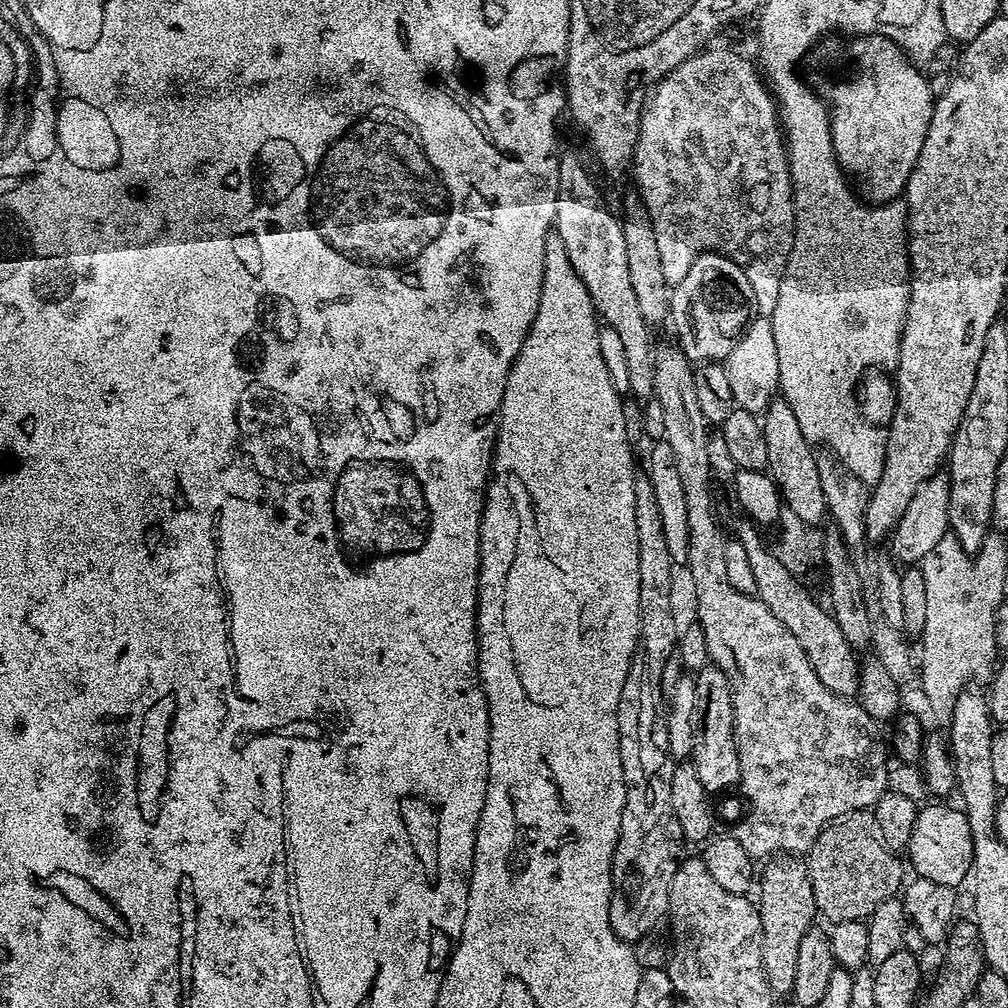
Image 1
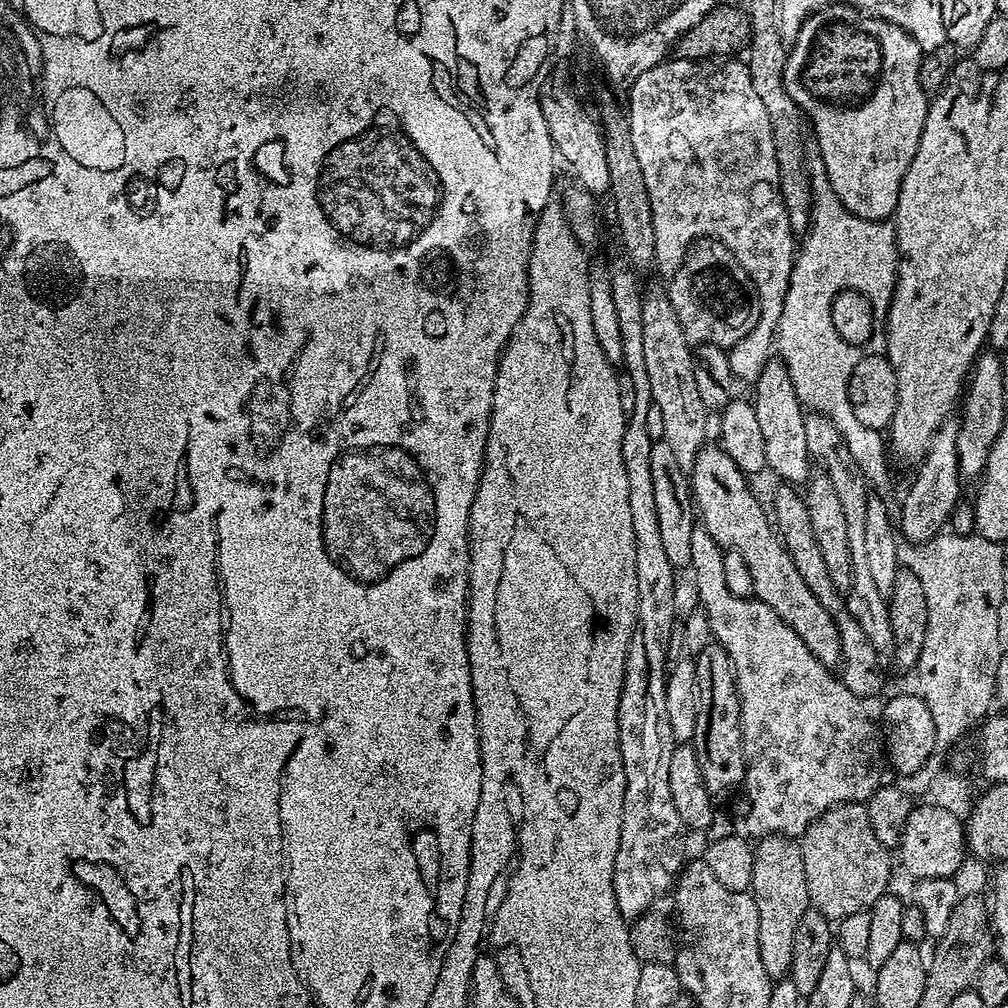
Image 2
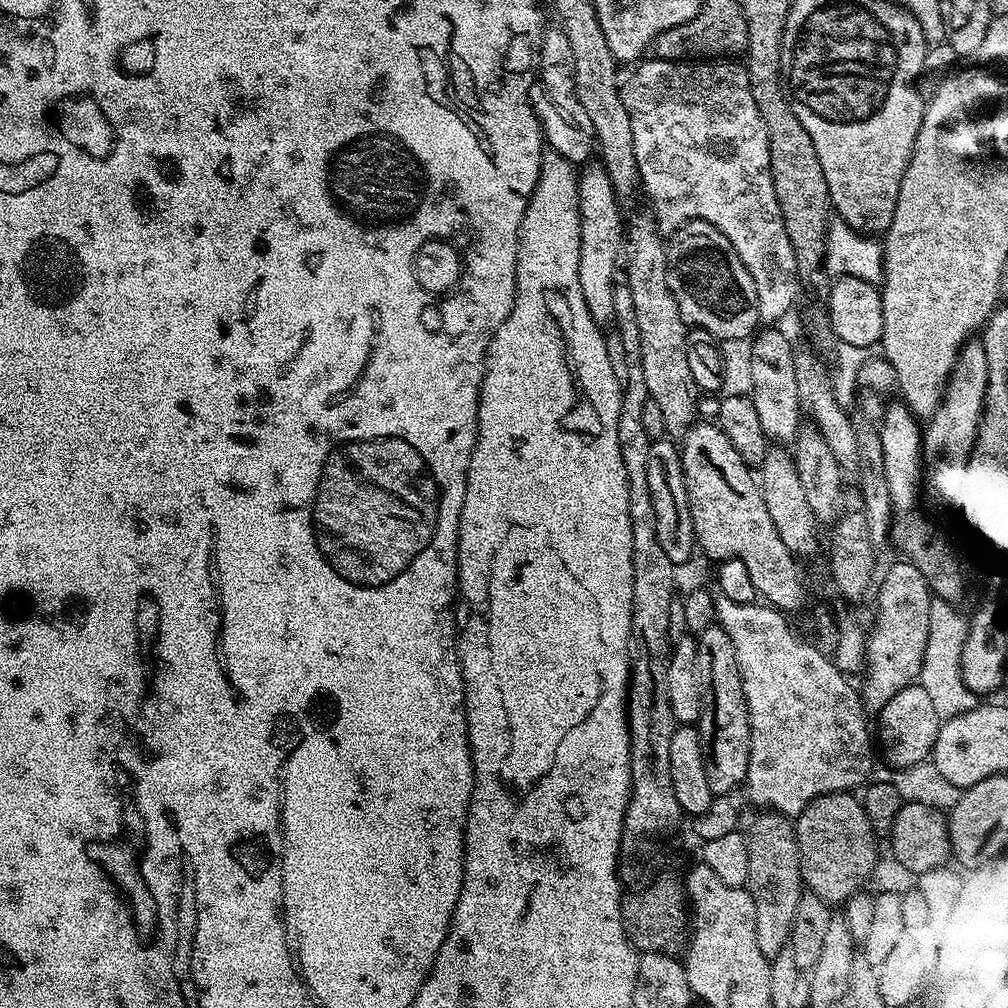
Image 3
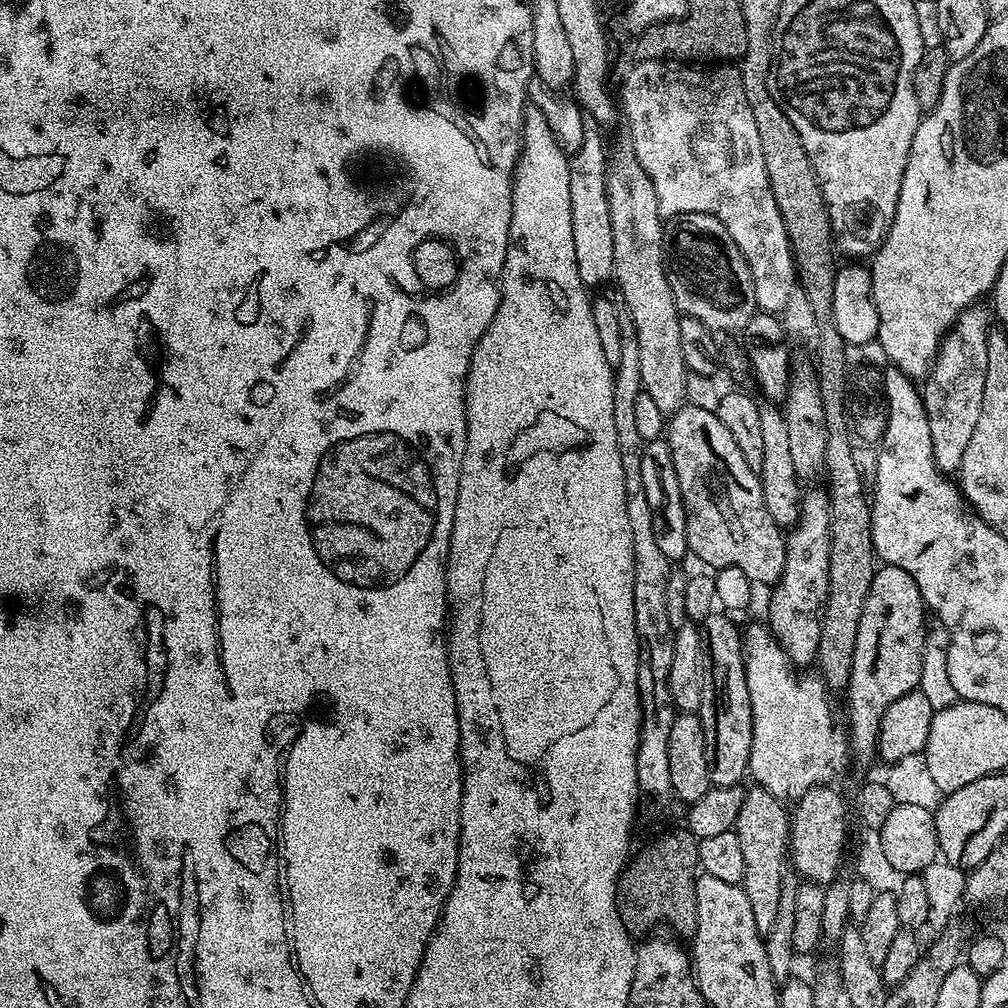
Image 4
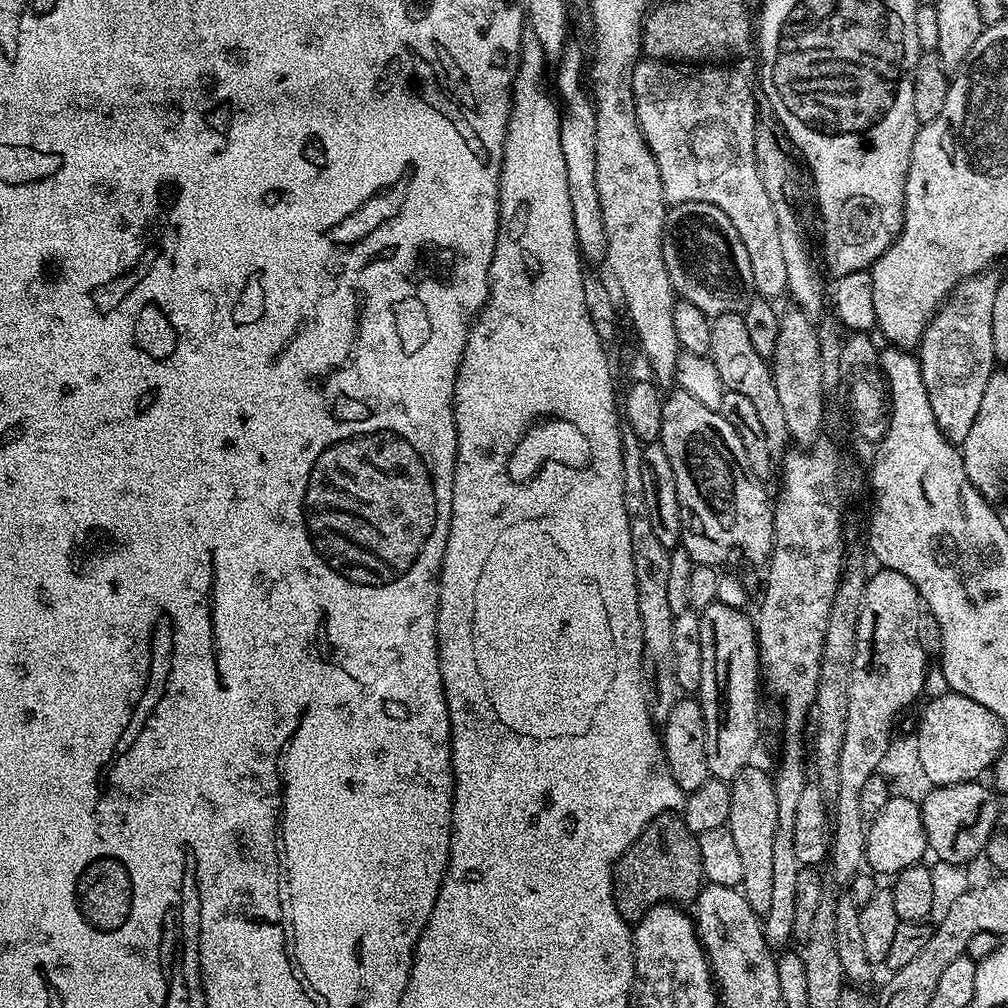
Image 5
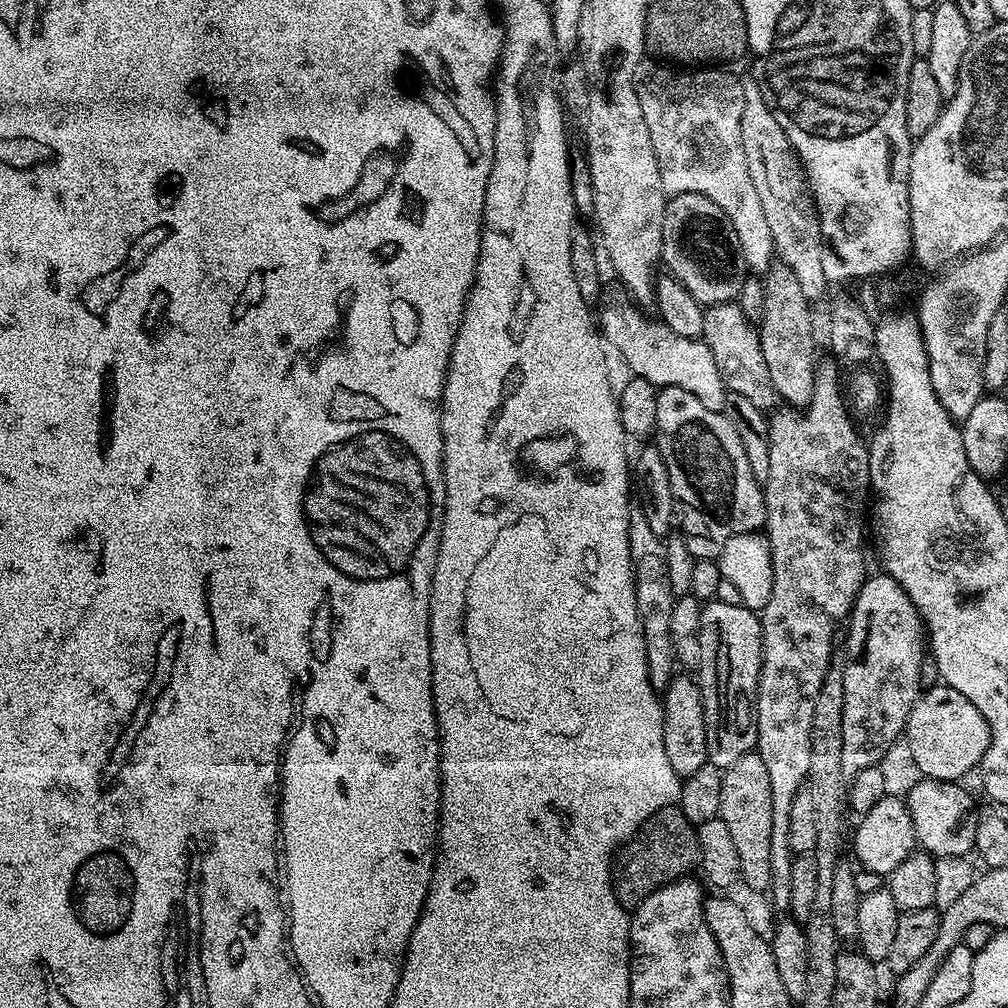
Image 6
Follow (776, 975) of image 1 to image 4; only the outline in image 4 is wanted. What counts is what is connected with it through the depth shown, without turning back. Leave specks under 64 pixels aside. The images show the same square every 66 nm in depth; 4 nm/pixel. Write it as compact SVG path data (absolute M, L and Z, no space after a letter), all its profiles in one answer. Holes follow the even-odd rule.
M752 786L752 789L749 787L745 791L742 810L738 810L738 822L734 831L738 834L746 866L742 887L746 898L750 898L754 926L758 926L762 934L767 934L774 926L774 918L778 918L778 901L782 898L782 878L790 860L789 827L790 812L785 801L779 800L777 796L770 794L770 790L759 786Z

